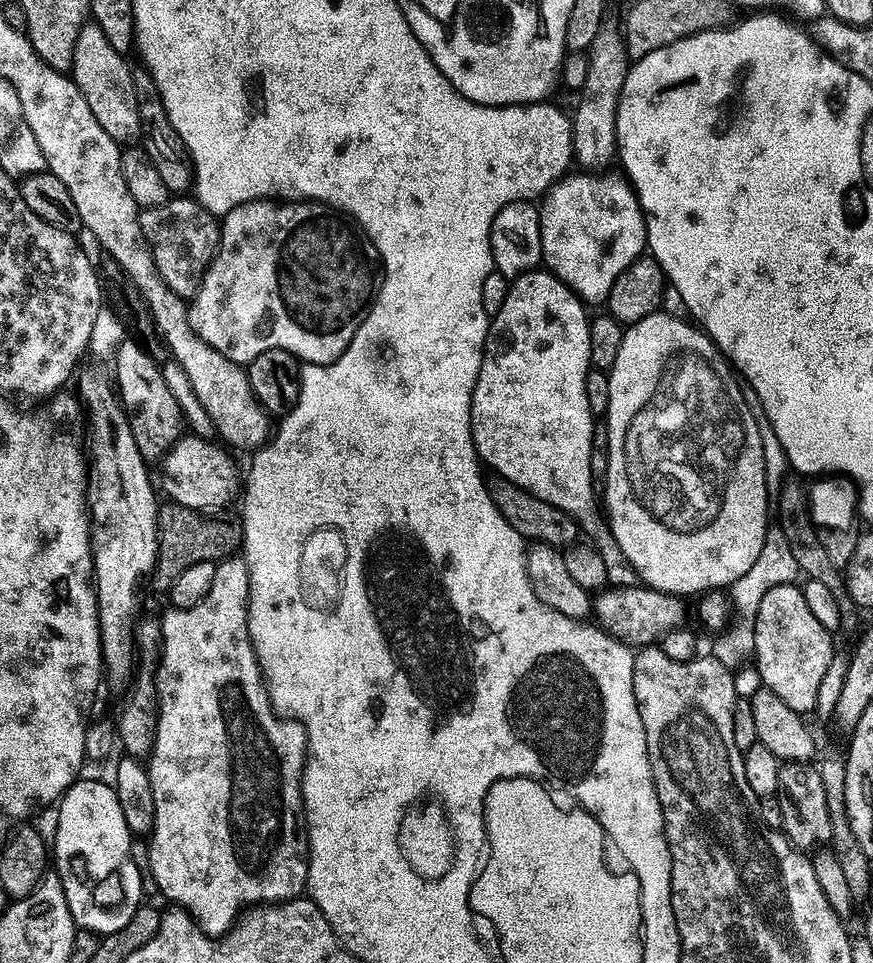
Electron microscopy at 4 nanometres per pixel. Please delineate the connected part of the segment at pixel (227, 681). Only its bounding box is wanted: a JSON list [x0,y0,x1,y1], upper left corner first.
[146,554,308,938]

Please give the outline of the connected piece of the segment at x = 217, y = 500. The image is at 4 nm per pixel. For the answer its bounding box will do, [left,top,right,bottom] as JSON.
[163,434,236,510]

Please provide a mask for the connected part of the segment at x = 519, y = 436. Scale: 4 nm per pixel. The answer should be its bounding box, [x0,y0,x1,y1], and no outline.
[472,270,641,588]

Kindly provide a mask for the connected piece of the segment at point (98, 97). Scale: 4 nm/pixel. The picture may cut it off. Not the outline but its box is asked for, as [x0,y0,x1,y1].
[70,22,141,146]

